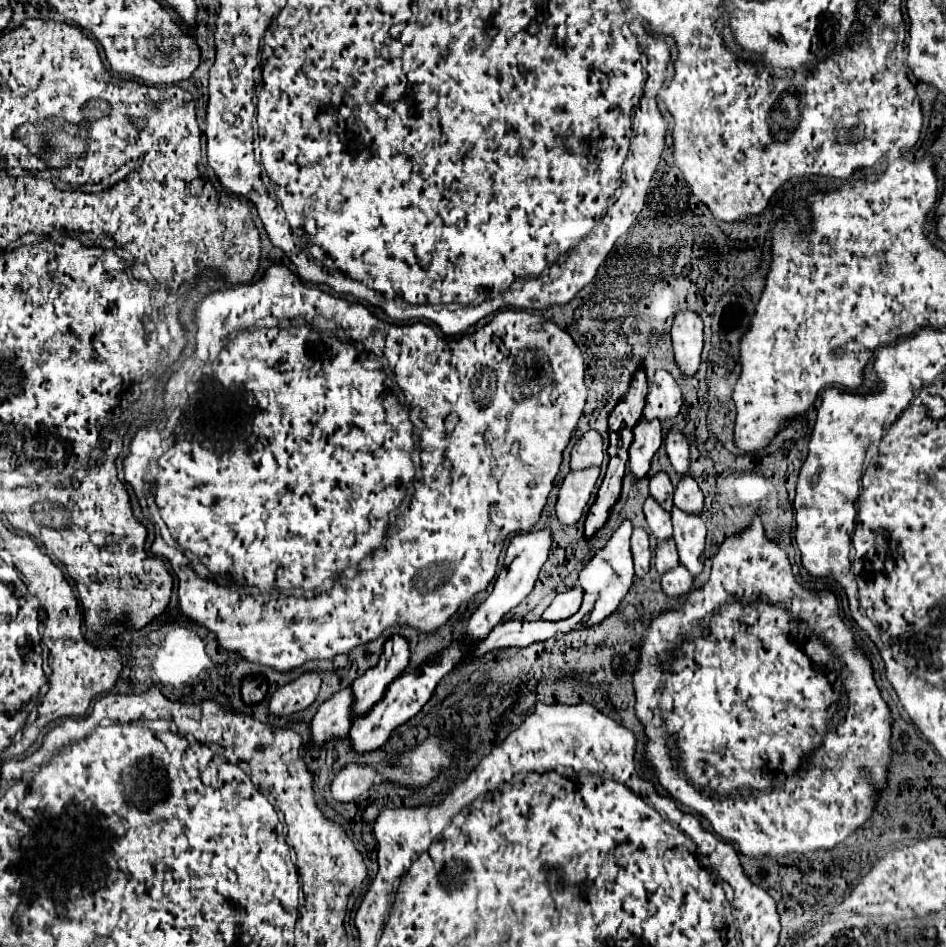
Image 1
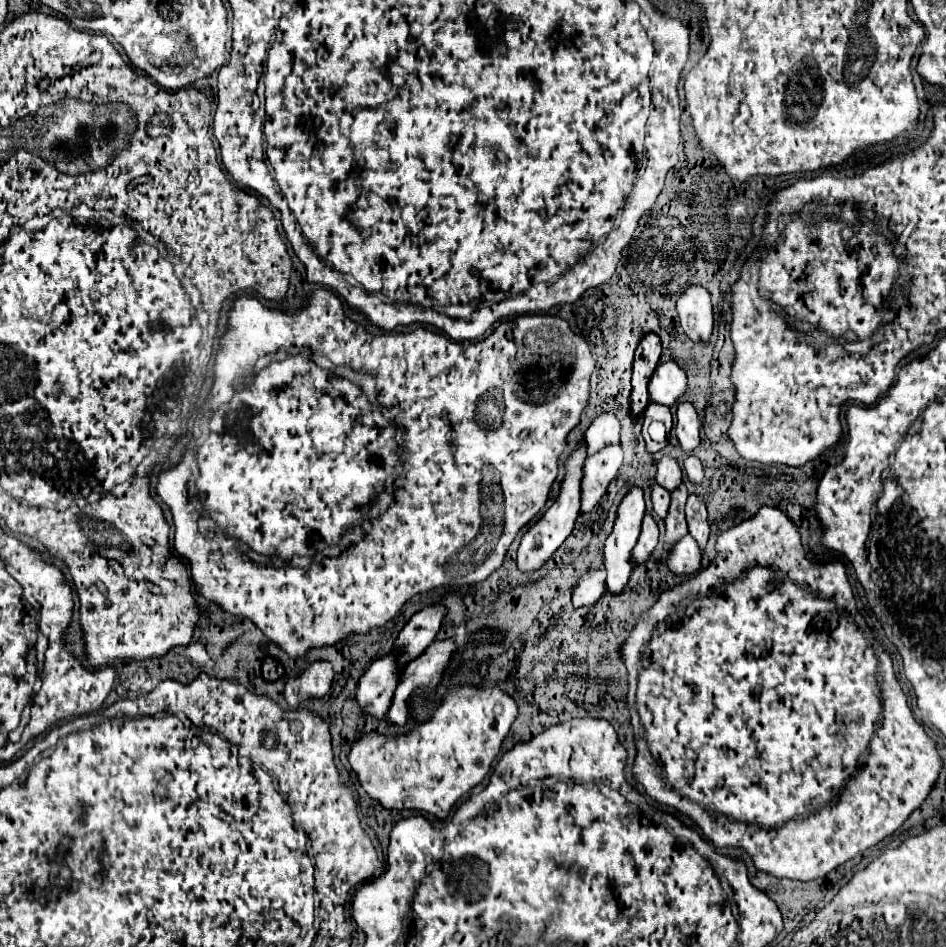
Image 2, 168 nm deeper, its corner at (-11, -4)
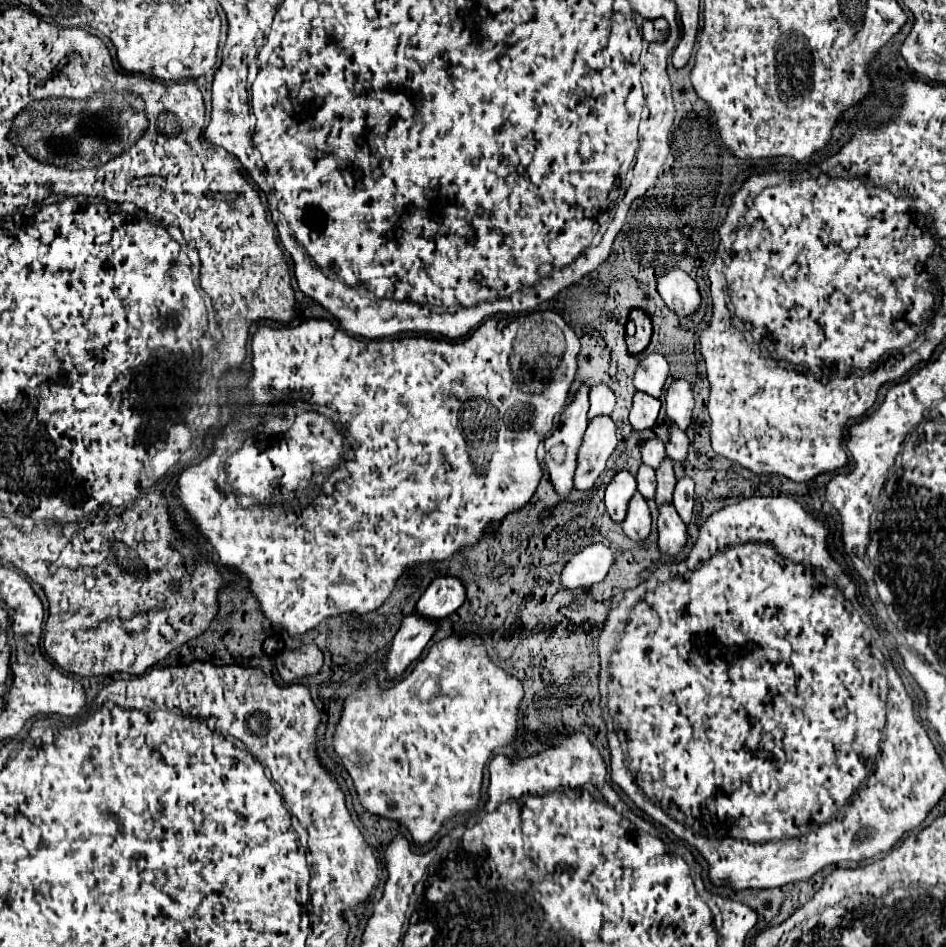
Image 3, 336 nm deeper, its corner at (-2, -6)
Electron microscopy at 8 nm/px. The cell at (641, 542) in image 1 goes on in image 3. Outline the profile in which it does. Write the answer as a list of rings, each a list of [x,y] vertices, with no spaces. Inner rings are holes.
[[[635,492],[633,498],[629,500],[629,508],[627,508],[627,516],[621,522],[625,534],[631,540],[643,540],[647,538],[649,530],[651,530],[651,514],[649,514],[649,506],[647,500]]]

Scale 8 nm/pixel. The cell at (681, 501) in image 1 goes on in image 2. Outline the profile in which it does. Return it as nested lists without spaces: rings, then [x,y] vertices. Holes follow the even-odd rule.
[[[686,456],[686,460],[684,460],[684,472],[686,472],[686,476],[688,476],[688,480],[692,484],[696,484],[696,486],[702,484],[704,468],[702,468],[702,464],[700,464],[700,460],[696,456]]]

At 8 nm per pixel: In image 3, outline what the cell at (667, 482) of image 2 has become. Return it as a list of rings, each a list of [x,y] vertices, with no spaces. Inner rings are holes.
[[[649,438],[647,442],[641,444],[641,454],[643,454],[643,462],[655,468],[665,458],[665,442],[659,438]]]

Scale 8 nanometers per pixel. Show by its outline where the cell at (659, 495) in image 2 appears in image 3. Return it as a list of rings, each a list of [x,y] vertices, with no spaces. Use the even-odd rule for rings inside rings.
[[[641,464],[639,470],[637,470],[637,490],[649,500],[649,498],[655,498],[655,470],[647,464]]]

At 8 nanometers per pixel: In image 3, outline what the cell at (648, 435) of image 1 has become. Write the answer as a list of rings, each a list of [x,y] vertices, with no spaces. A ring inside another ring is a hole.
[[[635,392],[633,396],[633,406],[629,412],[629,422],[635,430],[645,430],[651,428],[657,422],[657,414],[659,414],[661,402],[649,394],[643,392]]]

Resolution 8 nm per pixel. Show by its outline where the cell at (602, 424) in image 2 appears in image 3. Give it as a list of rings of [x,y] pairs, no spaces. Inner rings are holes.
[[[609,384],[593,386],[589,400],[591,400],[589,418],[595,418],[595,414],[611,414],[613,408],[615,408],[615,394],[609,388]]]

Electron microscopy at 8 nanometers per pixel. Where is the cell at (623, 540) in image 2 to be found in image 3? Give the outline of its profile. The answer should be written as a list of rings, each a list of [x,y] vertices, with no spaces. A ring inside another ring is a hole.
[[[627,470],[617,472],[607,484],[605,506],[615,522],[623,522],[623,514],[627,514],[627,502],[631,500],[631,494],[635,494],[635,490],[637,490],[635,478]]]

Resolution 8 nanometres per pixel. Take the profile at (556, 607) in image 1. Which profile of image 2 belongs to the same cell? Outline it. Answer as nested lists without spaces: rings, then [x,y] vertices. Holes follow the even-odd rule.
[[[604,566],[590,572],[590,576],[582,576],[578,586],[572,592],[572,604],[574,608],[592,606],[598,602],[598,598],[604,594]]]

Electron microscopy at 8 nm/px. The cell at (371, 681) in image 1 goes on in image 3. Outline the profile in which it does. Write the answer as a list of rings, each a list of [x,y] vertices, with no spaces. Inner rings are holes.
[[[443,576],[435,578],[421,600],[417,602],[419,614],[427,614],[427,618],[447,618],[465,602],[465,586],[459,578]]]

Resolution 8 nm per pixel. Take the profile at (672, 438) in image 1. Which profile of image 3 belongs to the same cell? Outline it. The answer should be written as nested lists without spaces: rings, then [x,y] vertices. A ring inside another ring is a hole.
[[[673,380],[667,394],[667,416],[675,422],[681,430],[687,430],[691,424],[691,410],[693,410],[693,394],[687,380]]]

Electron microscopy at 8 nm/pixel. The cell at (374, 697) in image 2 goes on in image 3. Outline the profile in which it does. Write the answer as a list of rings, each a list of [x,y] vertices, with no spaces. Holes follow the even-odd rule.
[[[417,612],[405,616],[393,640],[393,646],[387,654],[385,670],[387,670],[389,680],[399,678],[405,672],[405,668],[411,664],[411,660],[417,660],[421,656],[423,648],[429,644],[437,628],[439,628],[439,620],[425,618]]]

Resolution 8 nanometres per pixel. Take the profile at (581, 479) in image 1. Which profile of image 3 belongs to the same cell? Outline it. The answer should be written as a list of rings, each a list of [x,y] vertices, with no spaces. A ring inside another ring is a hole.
[[[595,416],[589,422],[583,442],[577,450],[577,468],[573,476],[573,484],[577,490],[593,488],[599,474],[605,470],[615,446],[617,436],[611,416]]]

